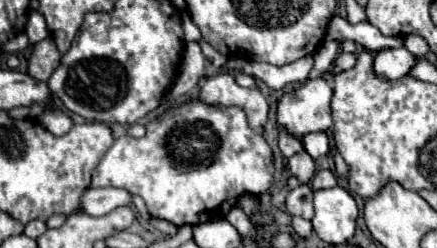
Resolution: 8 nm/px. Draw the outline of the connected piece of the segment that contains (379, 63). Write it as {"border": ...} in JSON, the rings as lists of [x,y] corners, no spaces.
{"border":[[[405,47],[383,49],[375,55],[373,69],[381,79],[401,79],[409,75],[409,71],[415,67],[415,59],[417,57]]]}

